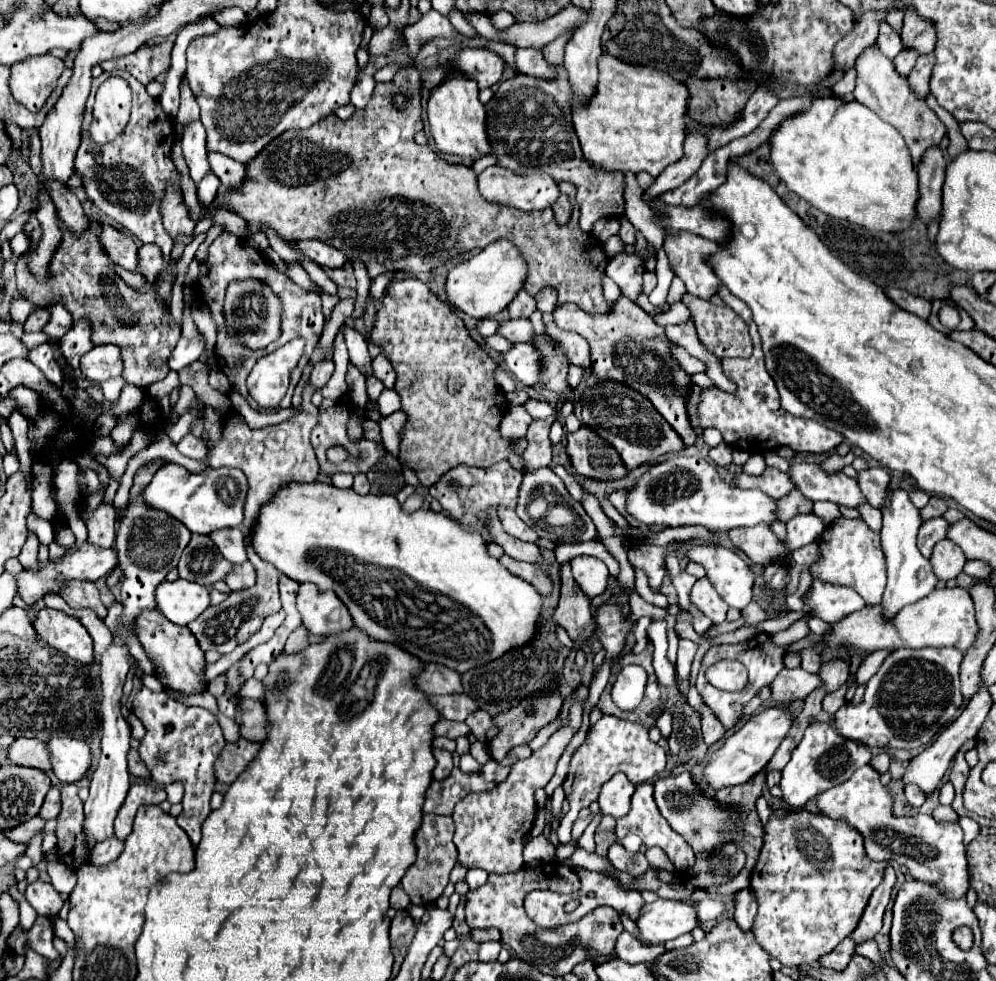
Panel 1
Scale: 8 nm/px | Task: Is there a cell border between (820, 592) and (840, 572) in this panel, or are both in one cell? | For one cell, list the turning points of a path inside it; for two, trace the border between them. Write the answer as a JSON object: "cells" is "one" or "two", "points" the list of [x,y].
{"cells":"two","points":[[813,579],[829,584],[850,586],[865,600],[866,605]]}

